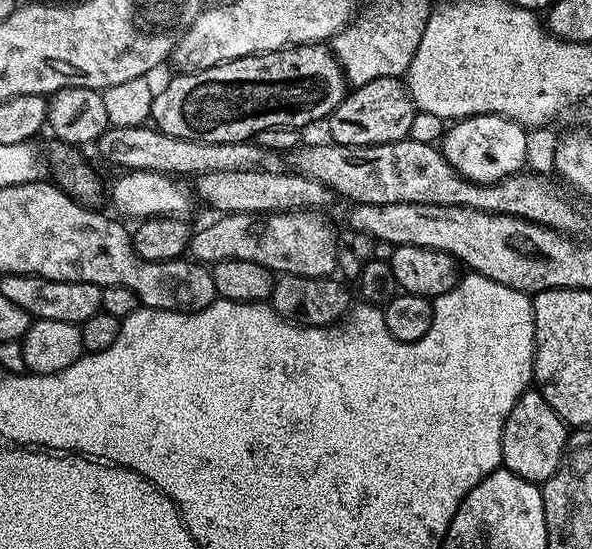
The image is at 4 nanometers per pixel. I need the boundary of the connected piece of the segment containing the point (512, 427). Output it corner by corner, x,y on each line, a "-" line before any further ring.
529,388
516,401
514,408
510,408
504,421
500,441
503,467
528,482
542,484
556,474
557,468
563,463
569,437
570,430
564,419
554,412
554,408
550,408
550,404
546,404
539,390

